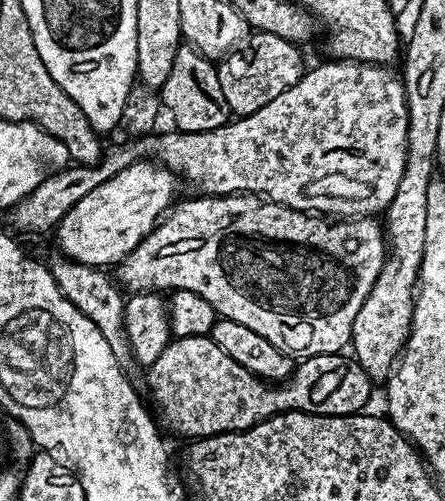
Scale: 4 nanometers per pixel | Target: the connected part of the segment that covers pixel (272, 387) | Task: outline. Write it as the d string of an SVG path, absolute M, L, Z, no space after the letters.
M209 335L171 338L160 357L149 364L147 371L150 372L146 375L146 387L158 406L157 418L161 426L178 435L190 435L191 440L202 439L206 435L223 435L229 431L246 431L284 411L303 411L313 415L356 415L367 410L366 402L370 399L372 387L371 379L366 376L358 360L346 353L303 359L290 376L281 381L258 379L244 369L244 365L236 365L236 361L232 361L232 357L228 357L220 345L213 343Z

